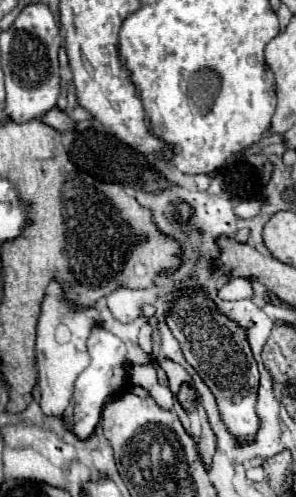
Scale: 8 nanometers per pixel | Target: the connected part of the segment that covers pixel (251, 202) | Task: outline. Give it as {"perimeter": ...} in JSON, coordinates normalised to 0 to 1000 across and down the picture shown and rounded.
{"perimeter":[[[858,396],[821,404],[814,402],[814,408],[787,425],[794,425],[801,437],[848,441],[848,437],[861,437],[875,429],[875,416],[882,416],[882,400]]]}

